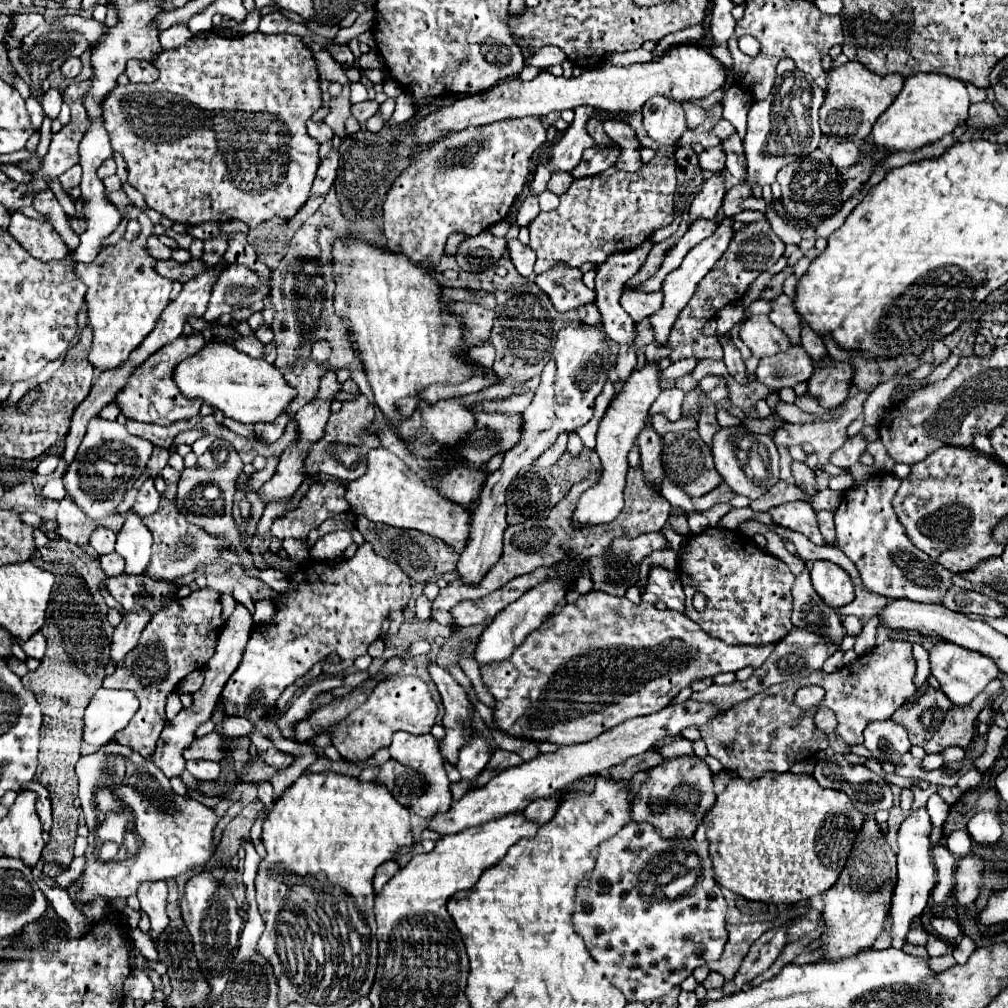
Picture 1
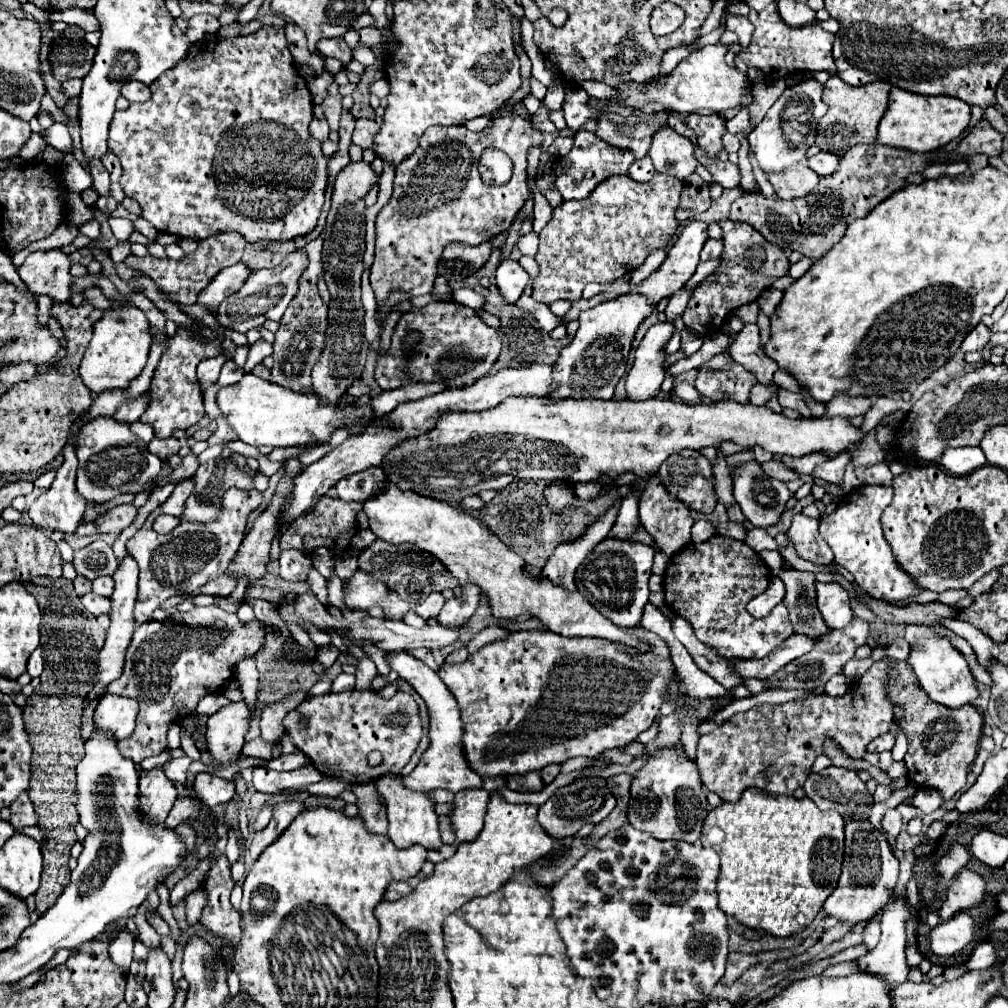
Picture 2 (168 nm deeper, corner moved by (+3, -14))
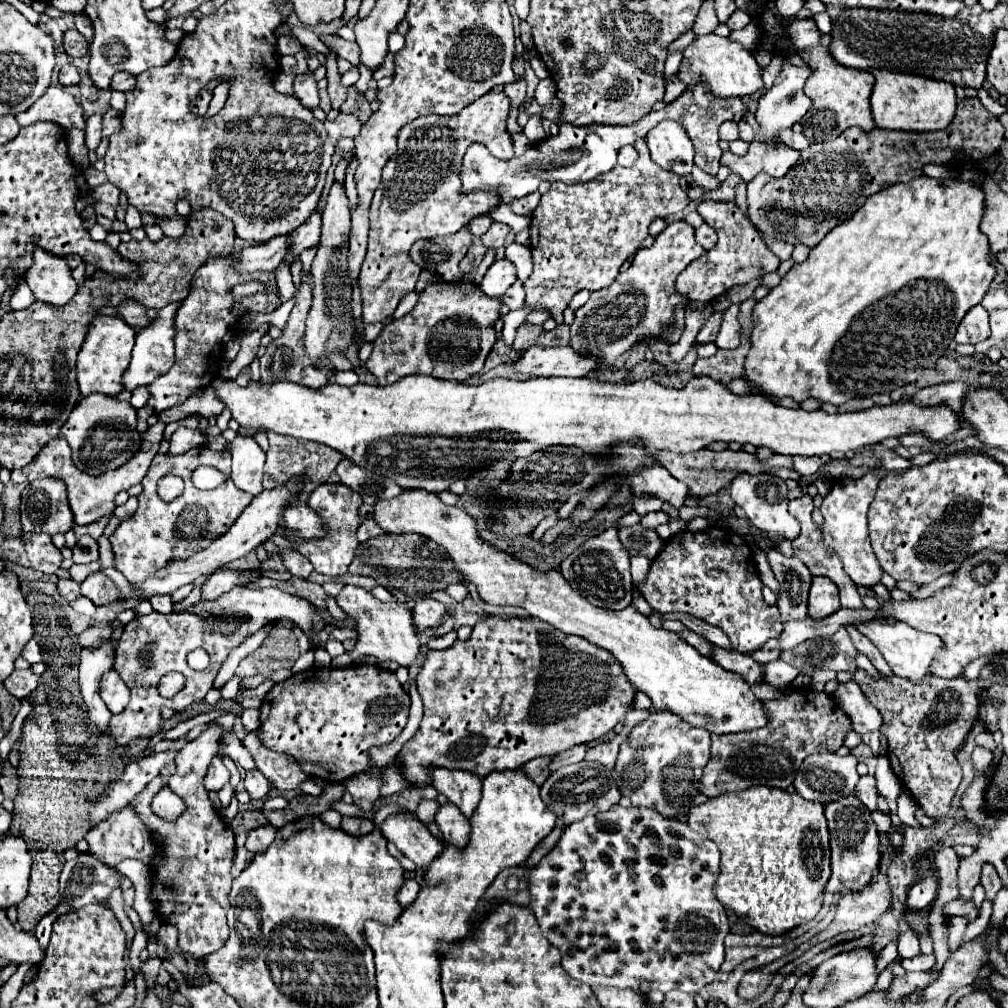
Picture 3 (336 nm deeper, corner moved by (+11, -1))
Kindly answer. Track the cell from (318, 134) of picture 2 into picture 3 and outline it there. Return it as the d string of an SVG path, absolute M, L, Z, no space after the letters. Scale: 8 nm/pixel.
M296 77L294 79L294 95L300 99L300 103L306 109L314 109L318 107L318 89L316 89L316 81L312 77Z

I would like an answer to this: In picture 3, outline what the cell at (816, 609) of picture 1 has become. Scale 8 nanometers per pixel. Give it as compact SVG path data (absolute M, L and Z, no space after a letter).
M768 551L768 561L778 579L778 609L782 613L782 621L788 619L804 619L806 615L806 601L810 589L810 571L800 559L784 557L780 551Z

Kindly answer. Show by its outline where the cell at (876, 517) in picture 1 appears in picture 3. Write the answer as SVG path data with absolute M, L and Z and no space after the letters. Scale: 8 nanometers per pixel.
M866 473L858 479L842 477L842 479L836 479L830 493L822 501L824 543L830 545L840 555L846 575L856 585L866 585L866 587L874 587L876 583L880 583L880 577L884 573L876 555L874 555L874 551L872 551L870 537L868 537L868 525L866 525L866 513L868 513L870 503L874 501L878 483L880 483L878 473Z

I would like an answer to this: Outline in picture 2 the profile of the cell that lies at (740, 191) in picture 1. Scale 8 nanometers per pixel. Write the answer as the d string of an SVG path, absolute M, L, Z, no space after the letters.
M982 118L978 126L974 126L970 134L948 154L926 152L924 156L916 156L914 152L900 152L900 148L888 148L882 144L856 144L840 158L840 168L832 176L820 178L818 186L814 188L814 192L810 192L810 196L780 200L766 198L764 194L744 194L732 204L730 220L750 224L758 232L762 232L768 242L780 246L782 250L796 250L812 260L818 260L834 246L834 238L840 240L844 236L850 220L866 216L882 200L902 190L906 186L906 178L910 174L922 172L928 162L944 164L950 160L952 154L1000 156L1002 140L1004 134L996 132L988 124L988 120Z

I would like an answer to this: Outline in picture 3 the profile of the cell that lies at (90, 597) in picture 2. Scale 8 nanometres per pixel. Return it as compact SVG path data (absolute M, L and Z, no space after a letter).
M60 579L60 581L58 581L58 591L60 591L60 595L66 597L68 601L76 601L76 599L82 597L82 593L80 593L80 583L76 583L76 581L72 581L72 579Z

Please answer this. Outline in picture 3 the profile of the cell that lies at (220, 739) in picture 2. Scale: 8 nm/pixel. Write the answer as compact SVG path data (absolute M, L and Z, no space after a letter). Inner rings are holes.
M216 721L206 723L202 735L180 749L176 757L176 773L168 781L162 781L160 777L152 779L152 783L148 783L148 787L140 791L140 795L136 795L136 799L132 801L132 807L144 819L148 831L158 831L162 841L158 853L160 863L150 864L154 877L152 899L156 903L156 909L164 919L168 919L168 923L178 927L178 947L198 959L218 951L228 939L226 911L230 909L228 893L232 887L230 867L234 859L234 835L228 823L210 805L208 791L204 791L202 783L204 771L220 751L222 735L222 725L218 725ZM164 785L168 785L186 803L184 813L176 821L164 821L152 811L152 797Z

